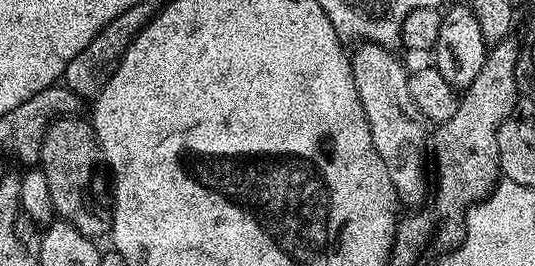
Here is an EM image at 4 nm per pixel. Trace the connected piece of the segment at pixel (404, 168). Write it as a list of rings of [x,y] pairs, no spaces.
[[[361,40],[357,45],[360,46],[350,53],[354,87],[358,87],[362,111],[366,111],[374,147],[382,155],[386,171],[390,171],[397,202],[401,206],[419,206],[430,193],[430,177],[424,174],[424,152],[430,149],[430,129],[418,107],[414,107],[414,99],[410,99],[409,70],[404,69],[389,46],[368,40]]]

